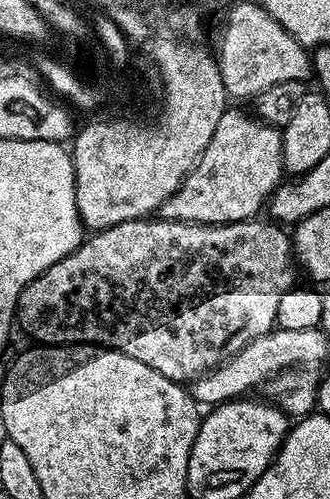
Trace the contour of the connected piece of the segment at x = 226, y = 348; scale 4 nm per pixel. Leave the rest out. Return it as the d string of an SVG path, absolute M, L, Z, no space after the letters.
M134 218L134 219L133 219L133 220L129 220L129 221L128 221L128 222L122 222L122 223L121 223L121 224L113 224L113 225L112 225L112 226L110 226L110 227L109 227L109 228L105 228L105 229L104 229L104 230L96 230L96 231L94 231L94 233L92 233L92 234L91 234L91 235L90 235L90 237L88 237L88 238L87 238L87 239L86 239L86 240L84 240L84 241L83 241L83 242L82 242L82 243L81 243L81 245L79 245L79 247L78 247L78 248L76 248L76 249L75 249L75 251L73 251L73 252L72 252L72 253L71 253L71 254L70 254L70 255L69 255L69 256L65 256L65 257L64 257L64 258L62 258L62 259L61 259L61 260L57 260L57 264L53 264L53 265L52 265L52 266L51 266L51 267L50 267L50 268L49 268L49 269L47 269L47 270L46 270L46 271L45 271L45 272L41 272L41 276L37 276L37 277L36 277L36 278L35 278L35 279L33 279L33 281L32 281L32 282L30 282L30 283L29 283L29 284L28 284L28 286L27 286L27 287L26 287L26 288L25 288L25 289L24 289L24 290L23 290L23 291L22 291L22 292L21 292L21 296L20 296L20 297L19 297L19 305L18 305L18 307L17 307L17 322L18 322L18 325L20 325L20 324L21 324L21 325L23 325L23 330L24 330L24 332L25 332L25 333L27 333L27 334L28 334L28 336L29 336L29 337L31 337L31 338L36 338L36 340L37 340L37 341L36 341L36 343L39 343L39 344L42 344L42 345L44 345L44 346L70 346L70 345L72 345L72 344L90 344L90 345L92 345L92 346L94 346L94 347L96 347L96 348L106 348L106 349L109 349L109 350L120 350L120 351L121 351L121 352L125 352L125 356L133 356L133 360L141 360L141 364L149 364L149 368L153 368L153 369L154 369L154 370L156 370L156 371L157 371L157 372L161 372L161 376L165 376L165 377L166 377L166 378L168 378L168 379L169 379L169 380L173 380L173 381L174 381L174 382L178 382L178 383L180 383L180 384L190 384L190 383L192 383L192 382L194 382L194 381L195 381L195 379L197 379L197 378L201 378L201 377L203 377L203 375L205 375L205 374L207 374L207 373L209 373L209 372L210 372L210 371L211 371L211 370L214 370L214 369L215 369L215 367L217 367L217 366L222 366L222 365L223 365L223 363L224 363L224 362L226 362L226 361L227 361L227 359L228 359L228 358L233 358L233 357L235 357L235 354L236 354L236 353L237 353L237 352L241 352L241 348L245 348L245 347L246 347L246 346L247 346L247 345L249 345L249 343L250 343L250 342L252 342L252 341L253 341L253 340L257 340L257 339L258 339L258 338L260 338L260 337L261 337L261 336L265 336L265 335L266 335L266 334L267 334L267 333L268 333L268 332L270 332L270 331L271 331L271 330L274 330L274 329L276 329L276 324L275 324L275 321L276 321L276 320L277 320L277 304L281 304L281 296L285 296L285 292L286 292L286 291L287 291L287 290L289 290L289 289L292 289L292 287L294 287L294 286L295 286L295 285L296 285L296 282L295 282L295 274L296 274L296 275L297 275L297 263L296 263L296 261L295 261L295 259L294 259L294 257L293 257L293 238L292 238L292 235L291 235L291 234L290 234L290 233L288 233L288 231L287 231L287 234L286 234L286 232L285 232L285 231L283 231L283 230L286 230L286 229L284 229L284 227L283 227L283 226L282 226L282 225L279 225L279 224L276 224L276 223L275 223L275 222L274 222L274 221L271 221L271 220L266 220L266 221L267 221L267 222L259 222L259 221L260 221L260 220L248 220L248 221L245 221L245 222L227 222L227 223L226 223L226 224L224 224L224 225L223 225L223 226L206 226L206 224L205 224L205 223L203 223L203 222L172 222L172 221L170 221L170 220L158 220L158 221L159 221L159 222L151 222L151 221L155 221L155 220L148 220L148 219L147 219L147 218Z

